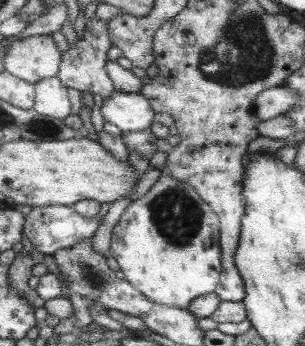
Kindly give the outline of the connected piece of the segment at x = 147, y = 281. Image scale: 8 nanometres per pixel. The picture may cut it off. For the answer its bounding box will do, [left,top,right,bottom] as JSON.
[111,175,223,310]

